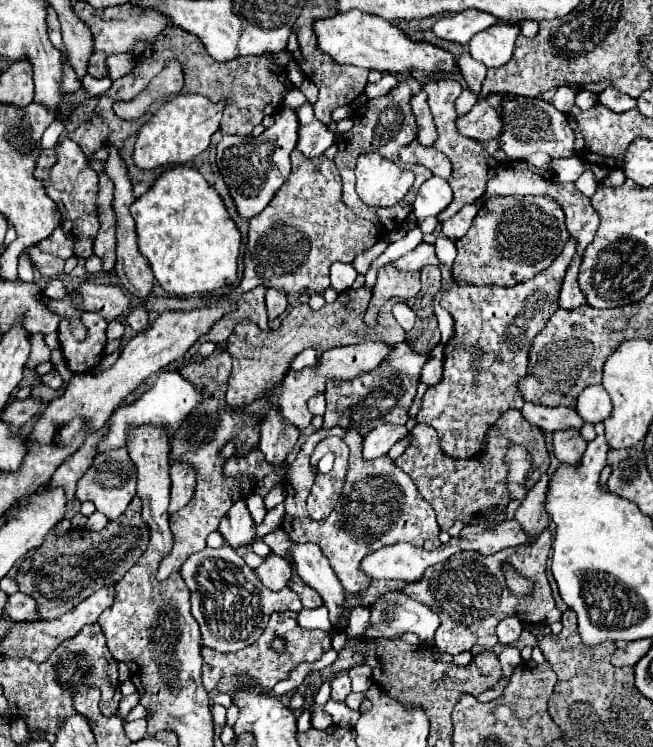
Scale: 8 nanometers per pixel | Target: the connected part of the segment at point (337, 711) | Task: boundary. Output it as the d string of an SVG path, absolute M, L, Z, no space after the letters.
M331 699L325 705L325 711L333 718L333 723L339 726L352 726L357 723L360 712L348 708L343 702Z

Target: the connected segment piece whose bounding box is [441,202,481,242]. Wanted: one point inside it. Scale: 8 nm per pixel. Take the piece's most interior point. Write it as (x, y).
(455, 228)

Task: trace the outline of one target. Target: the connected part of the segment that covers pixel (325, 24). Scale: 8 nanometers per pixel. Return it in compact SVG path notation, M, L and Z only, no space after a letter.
M357 10L337 12L331 18L317 18L313 22L313 32L317 36L317 48L329 54L339 64L351 64L369 70L375 68L393 74L411 72L411 70L457 72L455 58L447 50L441 50L427 42L413 42L395 24L387 22L385 18L377 18L373 14L365 14Z

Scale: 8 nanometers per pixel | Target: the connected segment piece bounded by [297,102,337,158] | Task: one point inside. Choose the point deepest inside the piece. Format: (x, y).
(314, 137)

